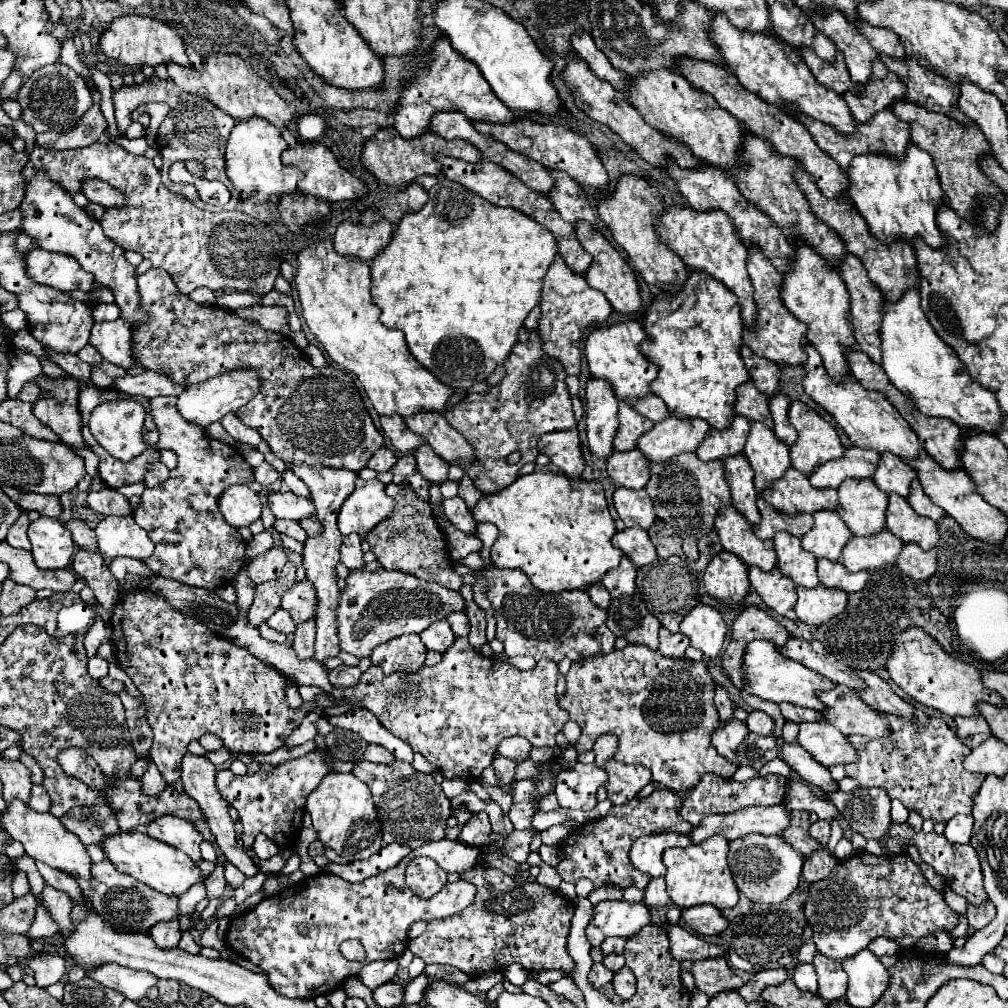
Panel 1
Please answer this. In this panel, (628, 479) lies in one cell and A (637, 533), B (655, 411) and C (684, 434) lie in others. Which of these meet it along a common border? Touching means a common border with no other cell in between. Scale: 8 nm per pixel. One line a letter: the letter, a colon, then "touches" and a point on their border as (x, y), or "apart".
A: apart
B: apart
C: touches (644, 454)

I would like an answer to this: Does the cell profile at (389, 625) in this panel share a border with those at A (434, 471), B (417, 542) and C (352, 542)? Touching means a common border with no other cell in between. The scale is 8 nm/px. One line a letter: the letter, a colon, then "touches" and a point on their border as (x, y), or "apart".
A: apart
B: touches (416, 576)
C: touches (358, 569)

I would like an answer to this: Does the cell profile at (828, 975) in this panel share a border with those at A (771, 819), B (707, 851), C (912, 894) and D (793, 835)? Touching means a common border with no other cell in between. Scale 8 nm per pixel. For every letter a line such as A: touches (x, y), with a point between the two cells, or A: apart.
A: apart
B: apart
C: touches (828, 957)
D: apart

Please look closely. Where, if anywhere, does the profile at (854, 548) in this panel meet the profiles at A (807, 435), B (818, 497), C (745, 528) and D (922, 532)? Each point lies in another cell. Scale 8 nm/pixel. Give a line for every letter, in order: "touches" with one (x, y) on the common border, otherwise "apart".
A: apart
B: apart
C: apart
D: touches (895, 535)

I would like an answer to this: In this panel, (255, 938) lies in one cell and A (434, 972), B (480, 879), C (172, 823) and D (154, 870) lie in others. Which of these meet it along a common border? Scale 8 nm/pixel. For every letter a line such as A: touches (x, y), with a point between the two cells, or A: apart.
A: apart
B: touches (461, 909)
C: apart
D: apart

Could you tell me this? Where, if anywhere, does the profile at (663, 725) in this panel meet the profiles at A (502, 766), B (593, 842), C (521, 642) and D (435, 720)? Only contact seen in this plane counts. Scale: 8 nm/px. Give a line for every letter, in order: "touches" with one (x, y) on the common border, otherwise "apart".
A: apart
B: touches (671, 789)
C: touches (594, 654)
D: touches (563, 709)

